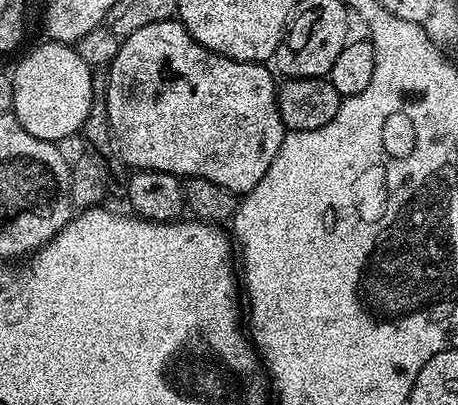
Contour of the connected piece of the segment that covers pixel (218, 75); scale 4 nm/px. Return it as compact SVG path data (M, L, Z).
M173 19L162 23L149 23L146 27L134 31L134 35L123 38L120 42L118 55L107 68L110 75L108 118L112 124L112 136L116 142L116 148L119 156L124 158L125 166L136 171L153 169L163 173L172 173L181 179L201 177L217 186L226 187L234 194L243 195L251 191L260 182L262 175L266 175L270 163L274 163L274 159L284 142L286 130L276 102L278 81L272 78L272 73L268 70L269 66L267 64L254 61L235 61L222 56L220 53L210 51L192 38L190 31L186 31L186 27L179 19Z

